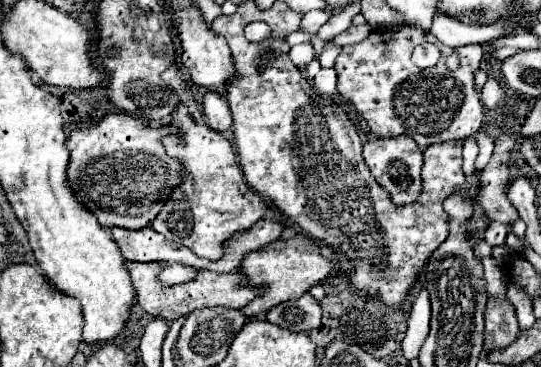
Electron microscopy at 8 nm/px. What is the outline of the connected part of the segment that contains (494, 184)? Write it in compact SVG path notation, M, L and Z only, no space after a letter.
M510 135L498 137L492 161L484 171L478 173L480 189L476 201L492 221L500 221L500 223L514 223L518 217L518 211L506 197L510 182L509 165L506 163L509 161L509 153L514 149L516 139L518 137L510 137Z

